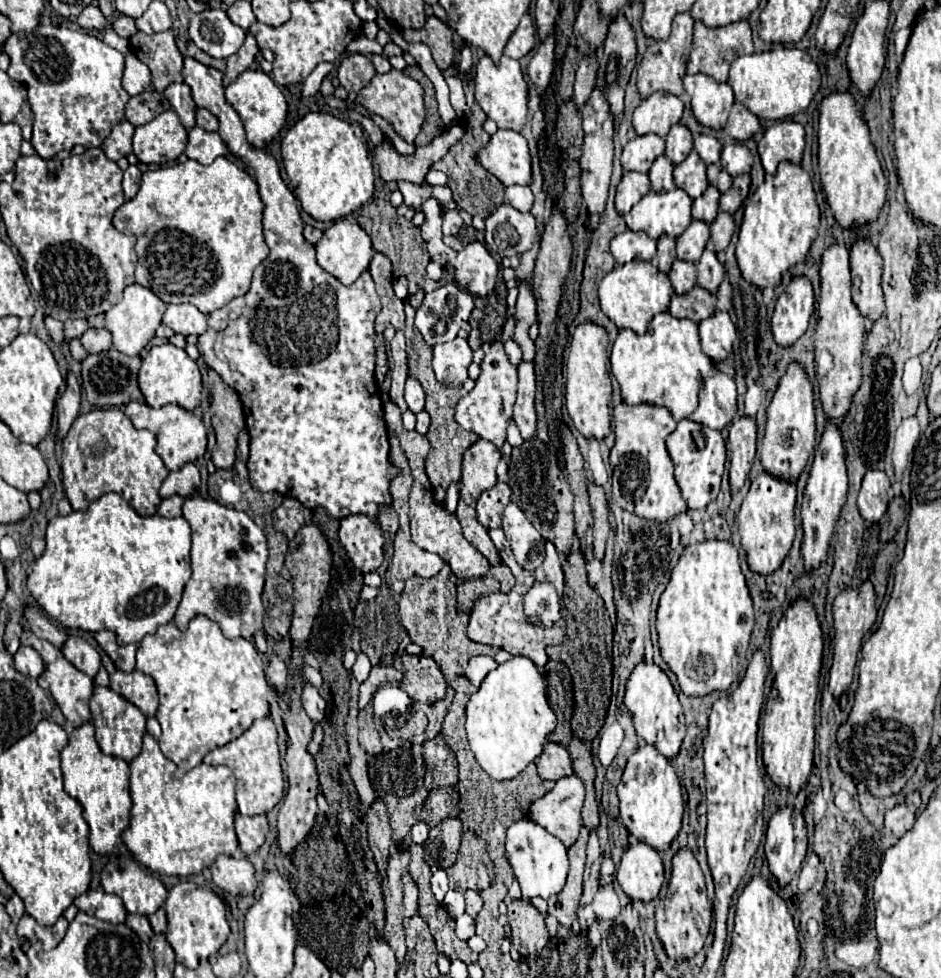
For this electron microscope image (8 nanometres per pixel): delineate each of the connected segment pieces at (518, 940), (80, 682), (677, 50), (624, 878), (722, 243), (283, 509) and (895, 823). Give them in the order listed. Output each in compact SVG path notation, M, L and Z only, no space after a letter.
M525 898L507 902L507 908L511 938L519 954L541 956L549 944L549 932L543 922L543 914L535 910Z
M65 656L45 666L45 680L51 696L67 718L67 726L79 726L91 720L89 698L93 692L93 680L77 670Z
M689 12L677 14L673 20L673 30L671 36L665 40L653 40L641 60L641 68L637 70L637 88L641 92L641 96L649 96L657 90L665 90L669 94L683 94L683 74L687 68L687 60L689 60L689 50L691 50L691 36L693 36L693 16Z
M641 840L629 844L623 852L615 878L631 900L651 902L657 898L665 880L659 852Z
M719 212L717 218L711 222L711 240L715 244L715 250L725 250L727 244L731 242L731 236L735 232L735 224L733 224L733 218L731 214L727 212Z
M285 496L283 504L273 512L273 526L289 538L293 538L309 520L311 510L291 496Z
M897 804L895 808L887 810L887 814L885 814L885 828L895 838L901 838L907 830L913 828L913 824L915 824L915 814L905 804Z

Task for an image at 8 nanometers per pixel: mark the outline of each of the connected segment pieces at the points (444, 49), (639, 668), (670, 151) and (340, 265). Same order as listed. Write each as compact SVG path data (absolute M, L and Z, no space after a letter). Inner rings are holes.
M431 16L427 18L425 26L421 30L403 30L403 40L405 42L423 42L431 48L433 60L441 70L447 70L453 64L455 50L453 50L453 32L447 28L445 22L439 18Z
M641 660L633 668L633 672L631 672L629 680L627 680L625 706L633 714L637 736L643 742L655 744L657 750L665 758L669 758L669 760L675 758L677 752L679 752L679 746L683 742L683 736L685 736L685 718L683 718L681 702L679 702L679 698L677 698L677 694L673 690L673 684L671 684L669 676L655 662Z
M677 124L669 130L667 134L667 148L665 148L665 156L673 162L673 164L679 164L683 162L689 152L693 150L693 138L691 138L691 132L685 124Z
M337 220L337 224L327 228L323 238L315 244L315 250L317 250L317 264L345 286L351 286L369 268L371 258L375 256L367 232L361 230L357 222L349 222L349 220Z

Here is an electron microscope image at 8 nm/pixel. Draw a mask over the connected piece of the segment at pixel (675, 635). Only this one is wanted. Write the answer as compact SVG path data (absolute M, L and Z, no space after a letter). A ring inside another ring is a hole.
M703 540L689 544L677 566L671 572L671 580L661 594L657 608L657 634L661 656L675 672L681 690L687 696L703 696L713 690L727 690L739 676L739 648L747 648L753 630L753 602L741 570L739 552L731 540Z

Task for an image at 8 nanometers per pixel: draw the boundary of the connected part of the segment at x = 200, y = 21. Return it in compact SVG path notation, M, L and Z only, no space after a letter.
M205 10L189 22L191 40L213 58L229 58L241 48L245 30L235 26L225 10Z

